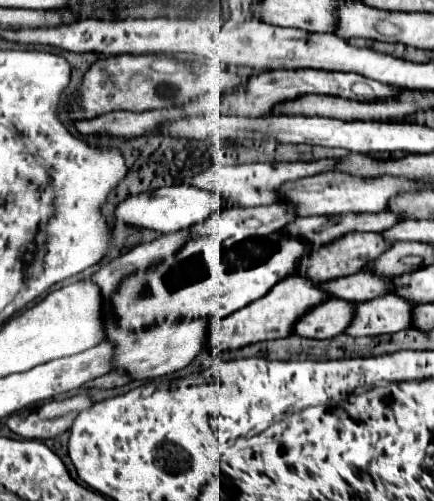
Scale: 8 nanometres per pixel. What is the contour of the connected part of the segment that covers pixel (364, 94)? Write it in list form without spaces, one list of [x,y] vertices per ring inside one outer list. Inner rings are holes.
[[[299,69],[299,71],[265,71],[259,75],[253,75],[249,83],[245,85],[245,91],[235,91],[227,97],[223,97],[223,113],[227,115],[265,115],[271,111],[275,103],[297,99],[307,93],[315,95],[335,95],[341,99],[353,99],[353,101],[377,101],[377,99],[391,99],[399,95],[403,87],[397,85],[385,85],[375,79],[367,79],[357,73],[335,73],[335,71],[315,71],[315,69]]]

